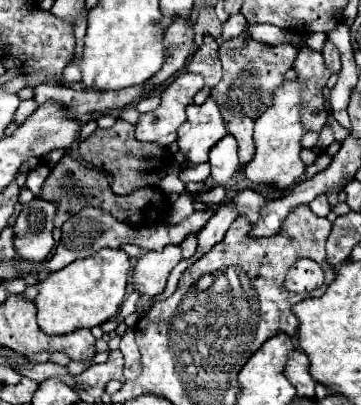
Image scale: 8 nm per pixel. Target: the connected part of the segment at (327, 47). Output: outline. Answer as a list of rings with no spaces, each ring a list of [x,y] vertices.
[[[326,41],[326,43],[324,43],[322,55],[324,55],[326,67],[328,67],[332,73],[338,73],[338,71],[340,71],[340,53],[338,53],[338,49],[336,49],[336,45],[334,45],[332,41]]]

